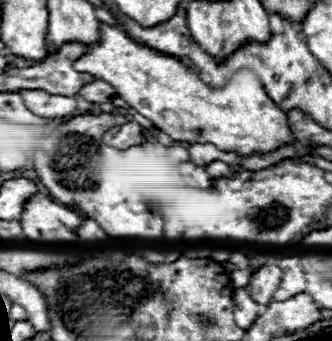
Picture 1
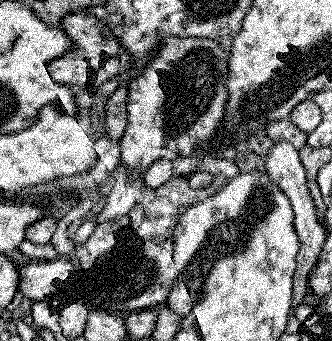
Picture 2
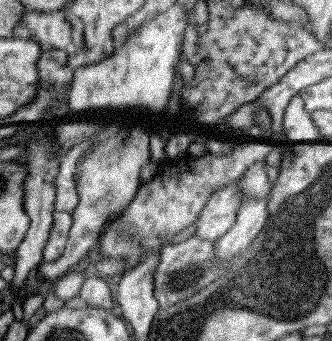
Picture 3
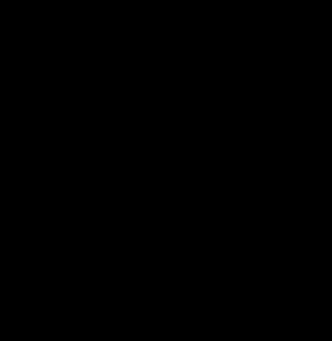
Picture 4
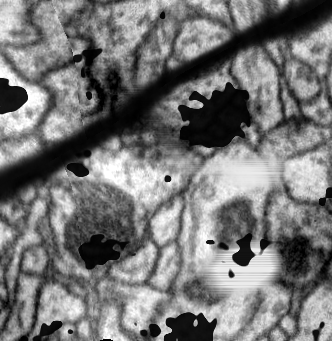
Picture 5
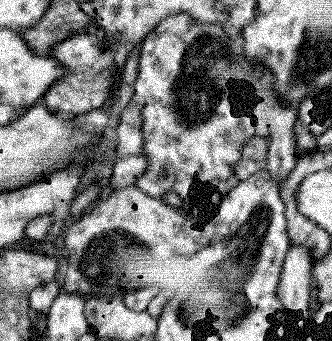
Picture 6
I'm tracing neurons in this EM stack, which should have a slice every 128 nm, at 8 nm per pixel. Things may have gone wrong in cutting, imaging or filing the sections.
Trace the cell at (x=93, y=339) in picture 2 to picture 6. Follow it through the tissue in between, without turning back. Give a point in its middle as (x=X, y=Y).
(x=110, y=318)

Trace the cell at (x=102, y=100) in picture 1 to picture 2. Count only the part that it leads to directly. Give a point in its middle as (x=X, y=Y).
(x=42, y=232)

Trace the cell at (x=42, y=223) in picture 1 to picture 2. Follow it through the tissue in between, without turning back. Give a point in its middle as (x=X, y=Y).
(x=139, y=324)

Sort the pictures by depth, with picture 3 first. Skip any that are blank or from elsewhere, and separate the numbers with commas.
3, 1, 5, 6, 2

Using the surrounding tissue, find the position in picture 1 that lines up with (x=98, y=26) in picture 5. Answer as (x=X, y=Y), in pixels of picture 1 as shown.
(x=292, y=65)

